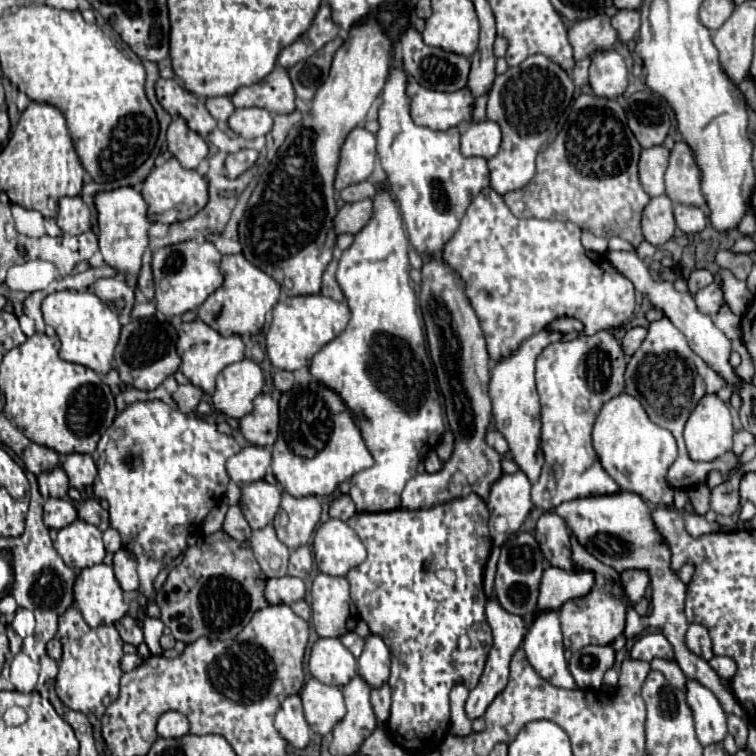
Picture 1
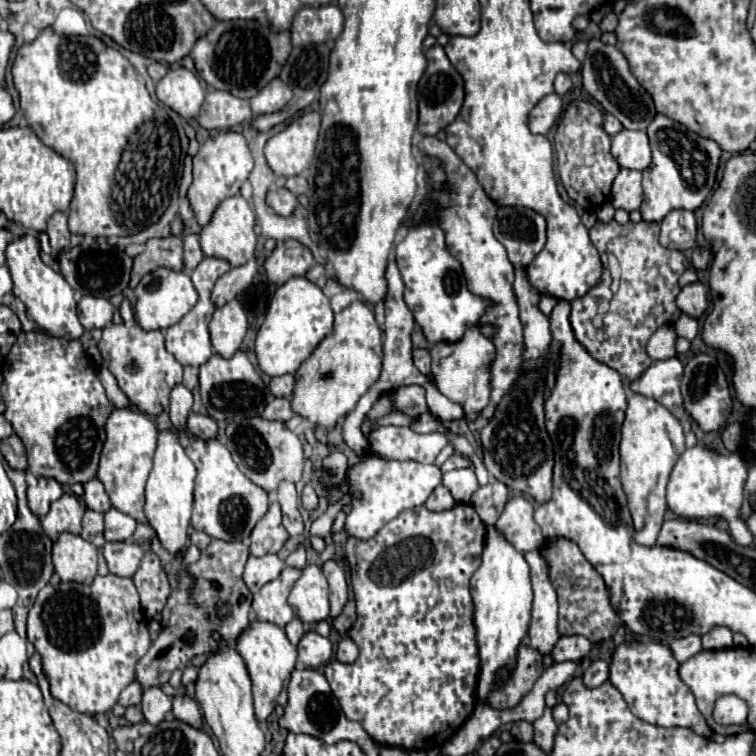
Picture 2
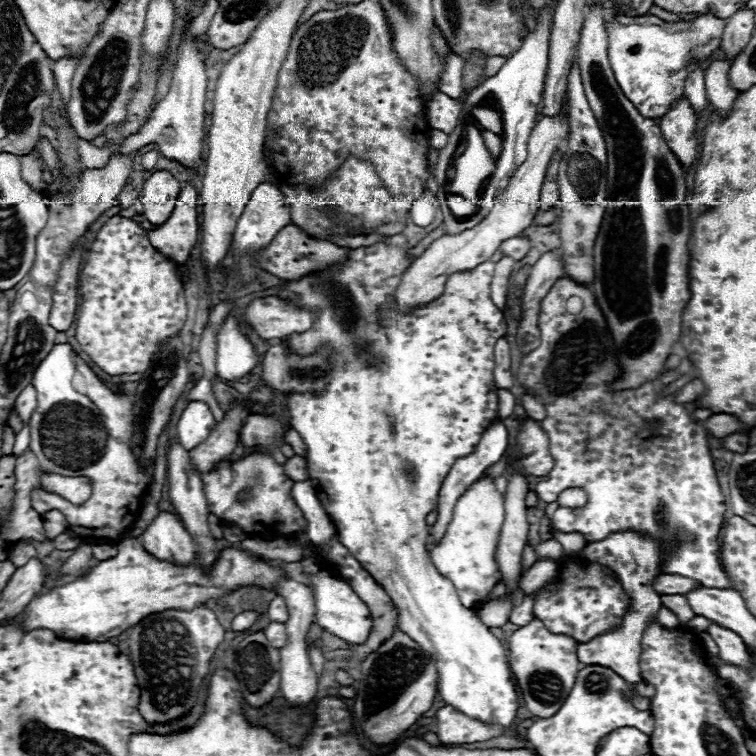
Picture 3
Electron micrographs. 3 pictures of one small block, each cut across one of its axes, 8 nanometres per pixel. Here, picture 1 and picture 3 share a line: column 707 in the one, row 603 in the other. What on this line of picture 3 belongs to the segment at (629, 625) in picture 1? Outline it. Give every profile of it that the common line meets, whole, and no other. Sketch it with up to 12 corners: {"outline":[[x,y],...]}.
{"outline":[[664,596],[662,606],[674,612],[680,622],[694,616],[686,598]]}

